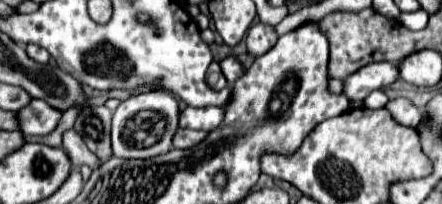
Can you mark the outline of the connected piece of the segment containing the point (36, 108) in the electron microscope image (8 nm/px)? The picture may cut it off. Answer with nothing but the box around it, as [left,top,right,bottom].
[16,100,62,136]

